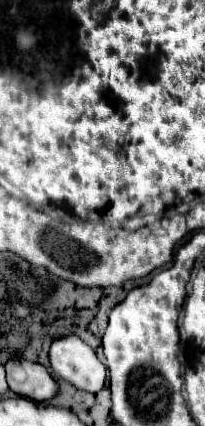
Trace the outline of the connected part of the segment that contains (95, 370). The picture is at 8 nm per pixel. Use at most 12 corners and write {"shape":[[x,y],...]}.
{"shape":[[77,336],[51,344],[53,372],[99,392],[105,366]]}

